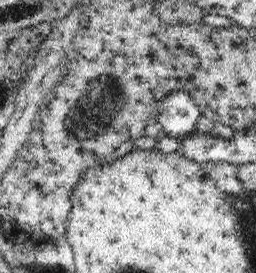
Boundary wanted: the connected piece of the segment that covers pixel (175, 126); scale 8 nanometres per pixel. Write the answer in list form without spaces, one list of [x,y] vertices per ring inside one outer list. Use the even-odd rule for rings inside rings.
[[[185,93],[169,96],[161,105],[156,117],[164,134],[173,140],[185,140],[197,135],[200,109]]]

